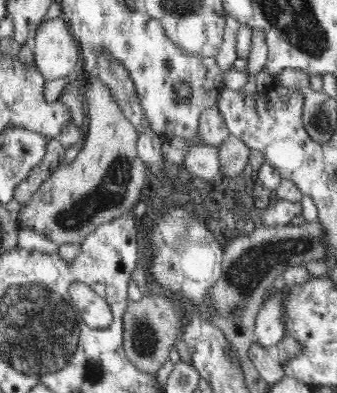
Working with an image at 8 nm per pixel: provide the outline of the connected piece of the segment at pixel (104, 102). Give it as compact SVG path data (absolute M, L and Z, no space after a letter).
M99 77L87 80L84 97L87 103L87 115L89 115L89 129L87 129L87 138L81 142L83 148L78 151L71 163L61 163L55 169L49 179L41 184L35 195L21 206L18 214L17 225L47 236L59 246L63 243L79 246L89 233L100 225L109 223L123 214L128 214L144 196L146 166L138 156L139 133L137 133L137 128L123 116L110 89Z

